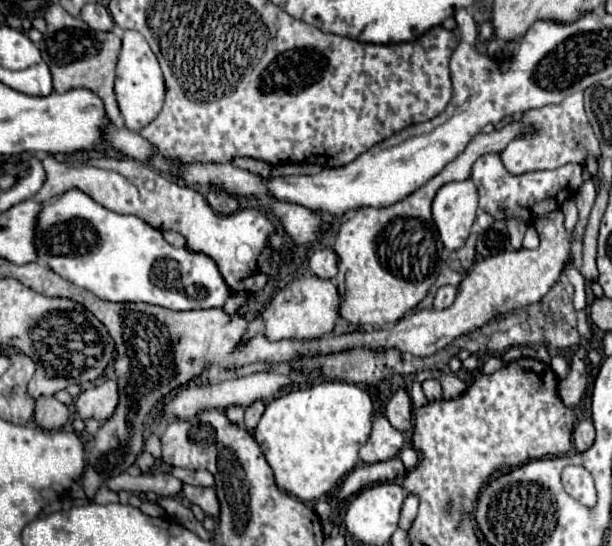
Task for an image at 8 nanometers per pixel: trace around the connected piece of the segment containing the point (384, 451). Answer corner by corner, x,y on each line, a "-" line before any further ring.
379,415
379,417
375,417
371,435
369,435
367,443
361,447
359,455
365,463
387,461
387,459
399,455
399,451
403,449
403,443
405,443
403,433
397,431
395,427
391,427
387,417

